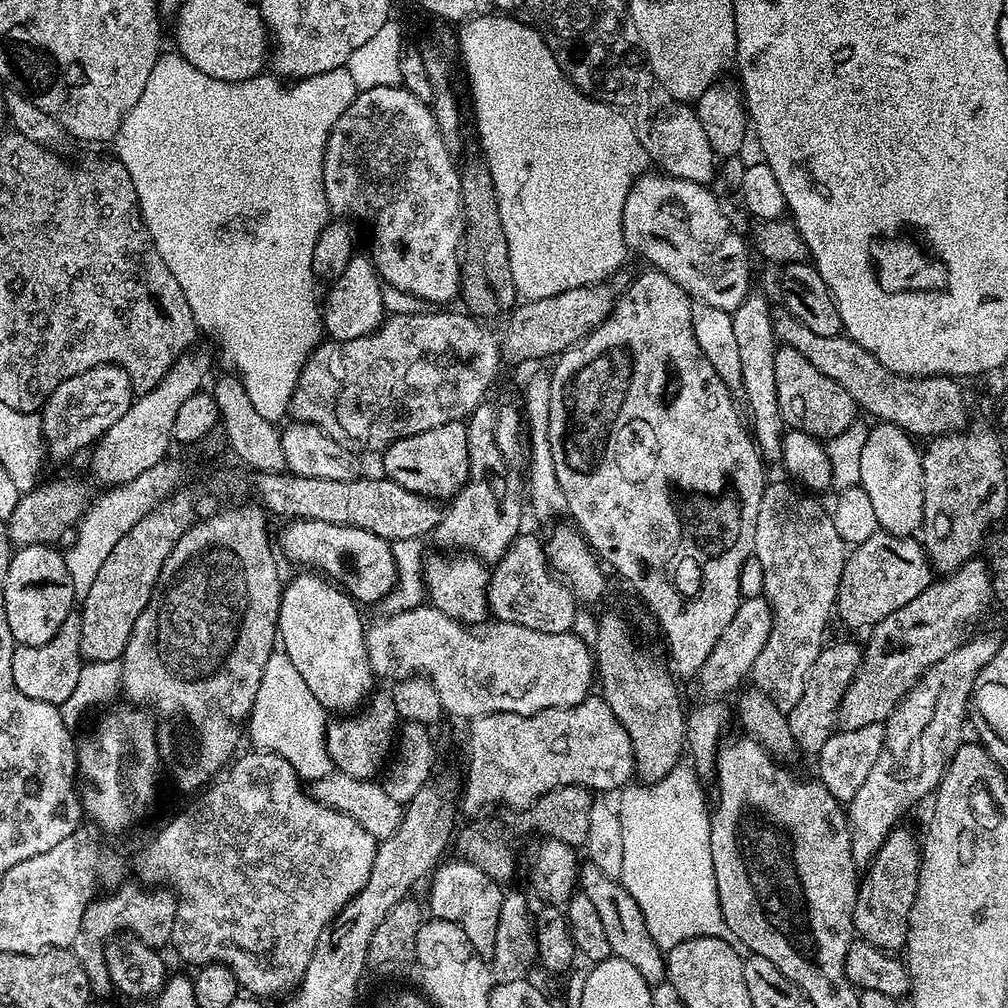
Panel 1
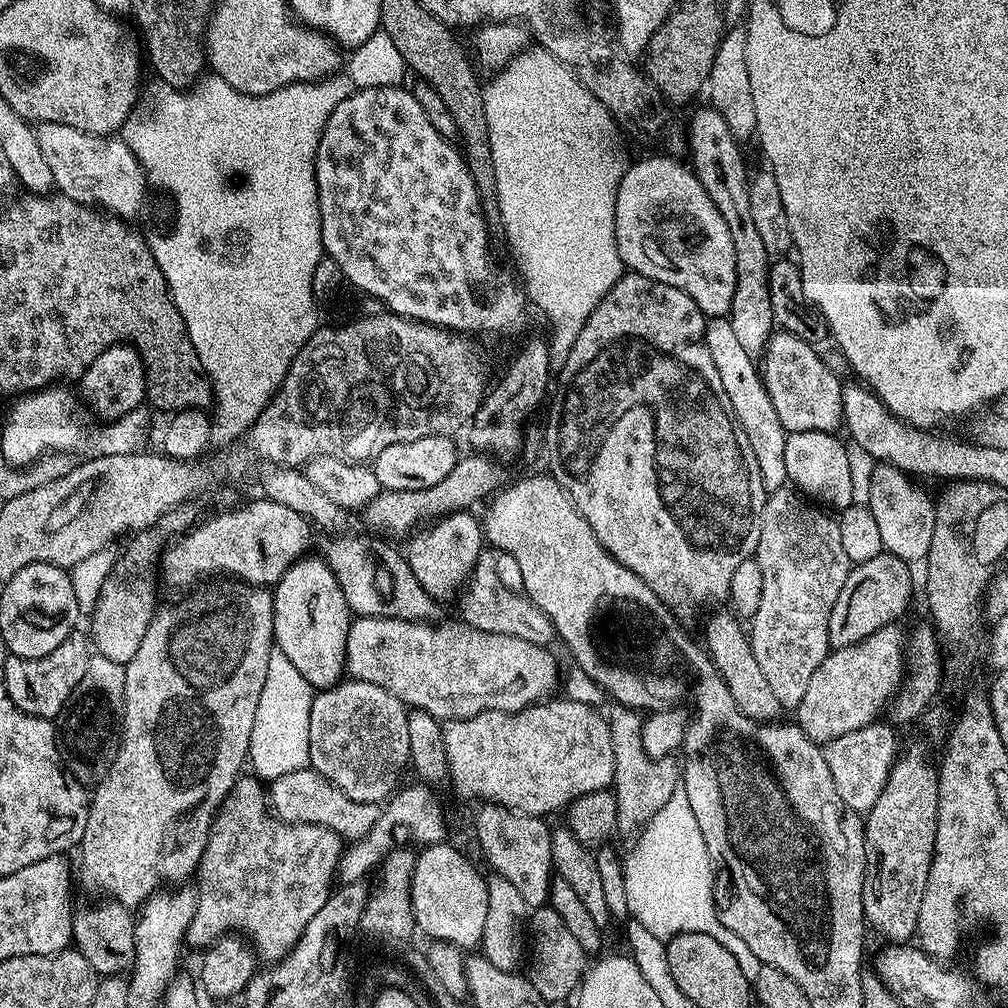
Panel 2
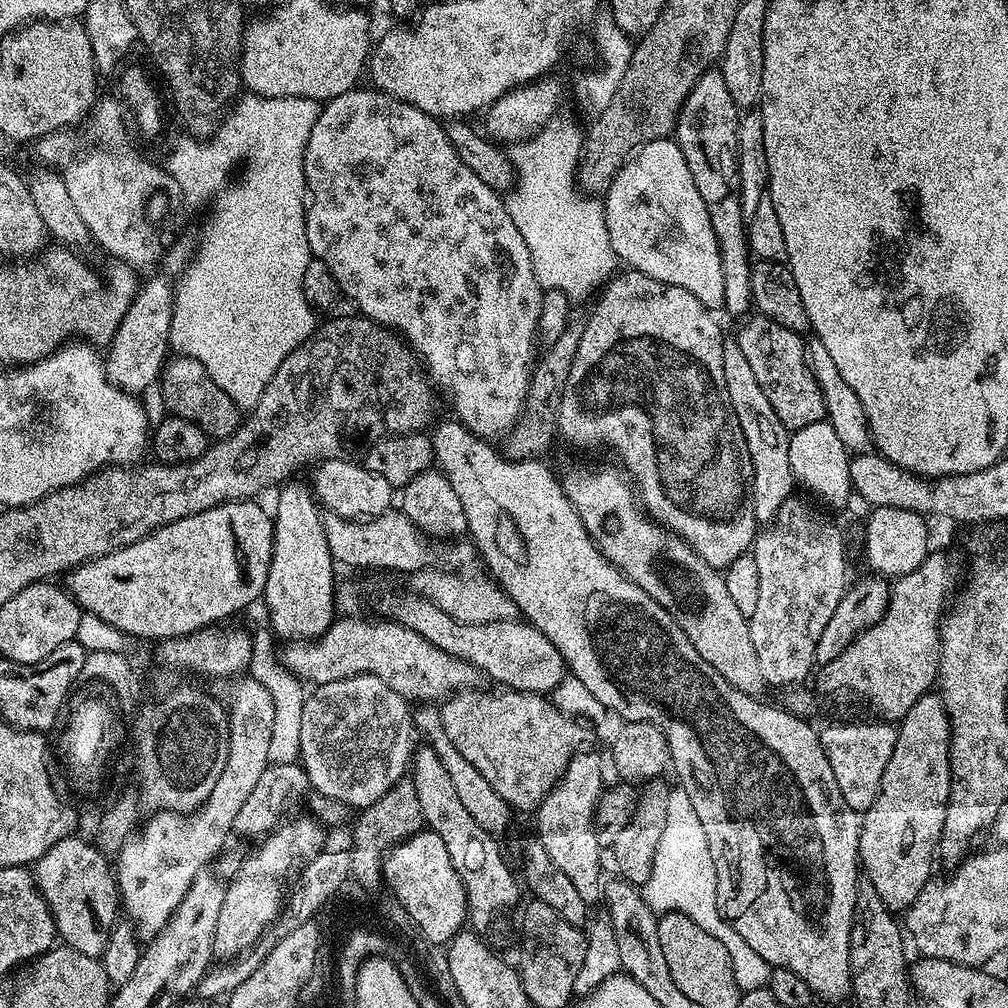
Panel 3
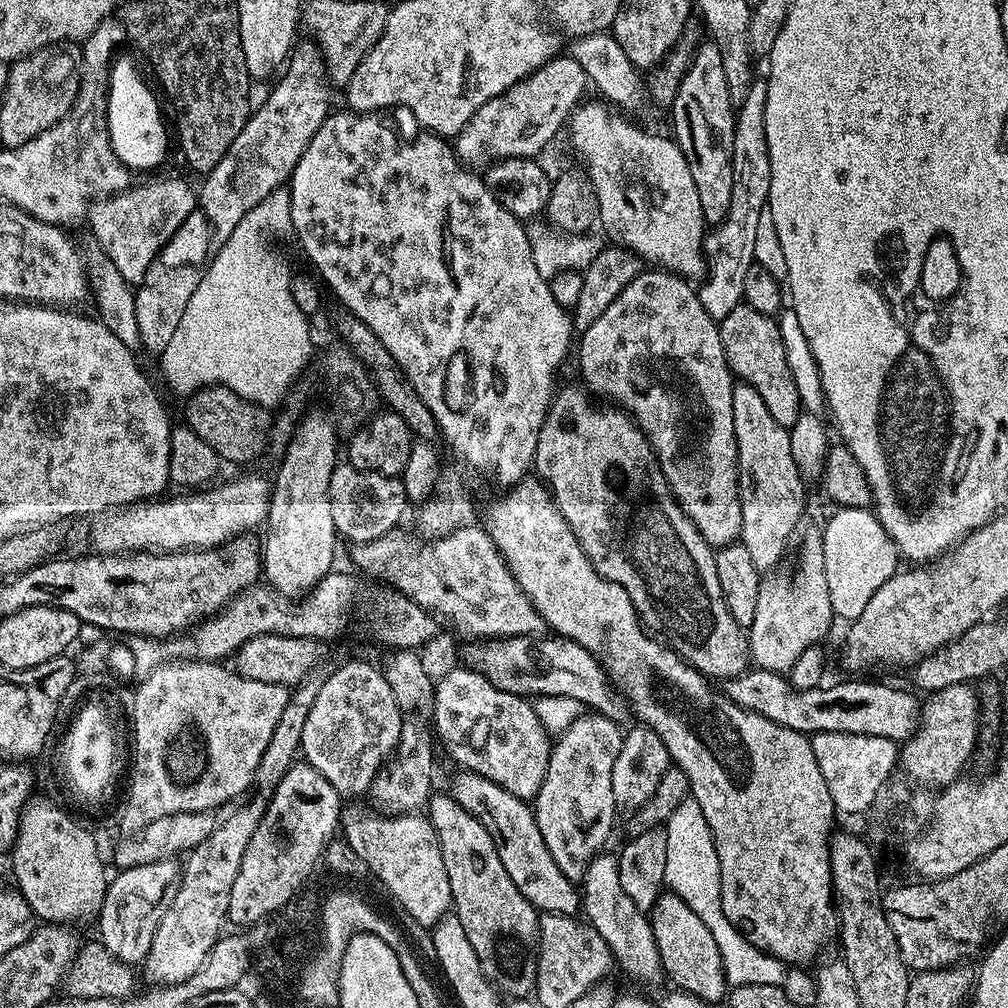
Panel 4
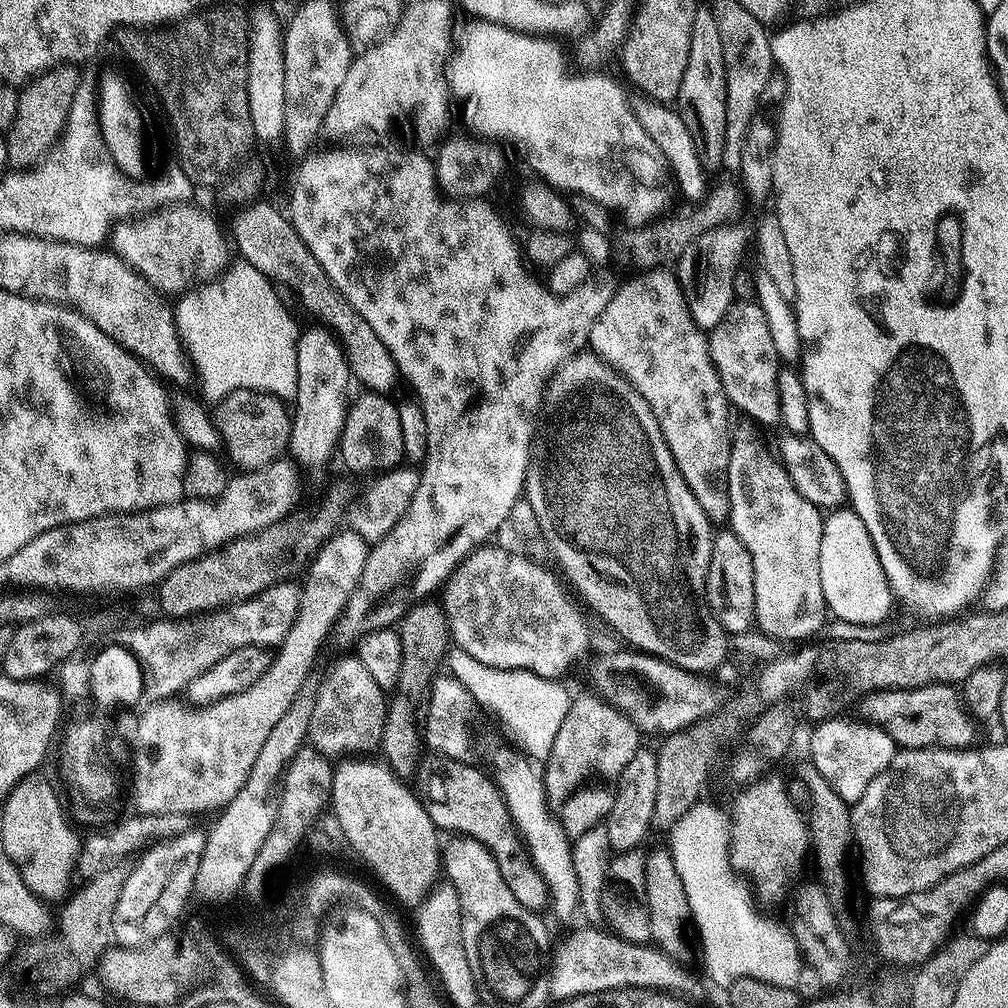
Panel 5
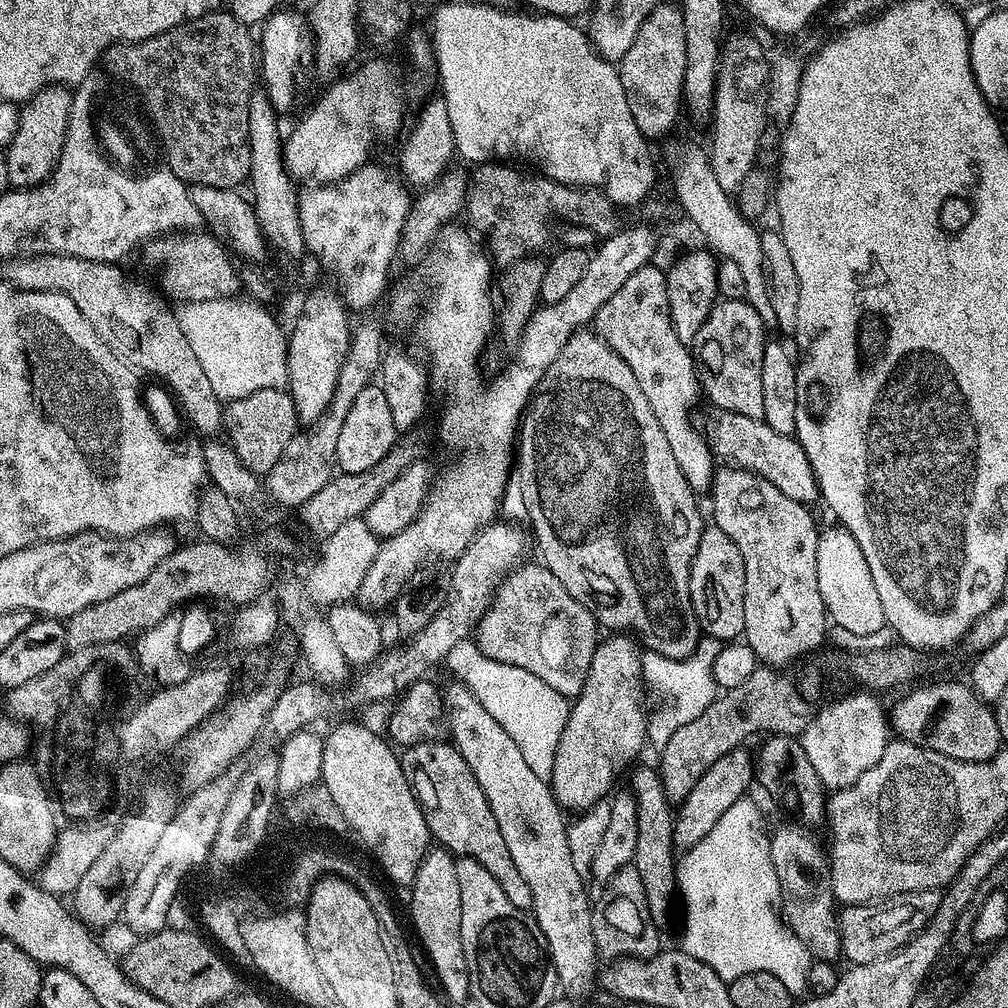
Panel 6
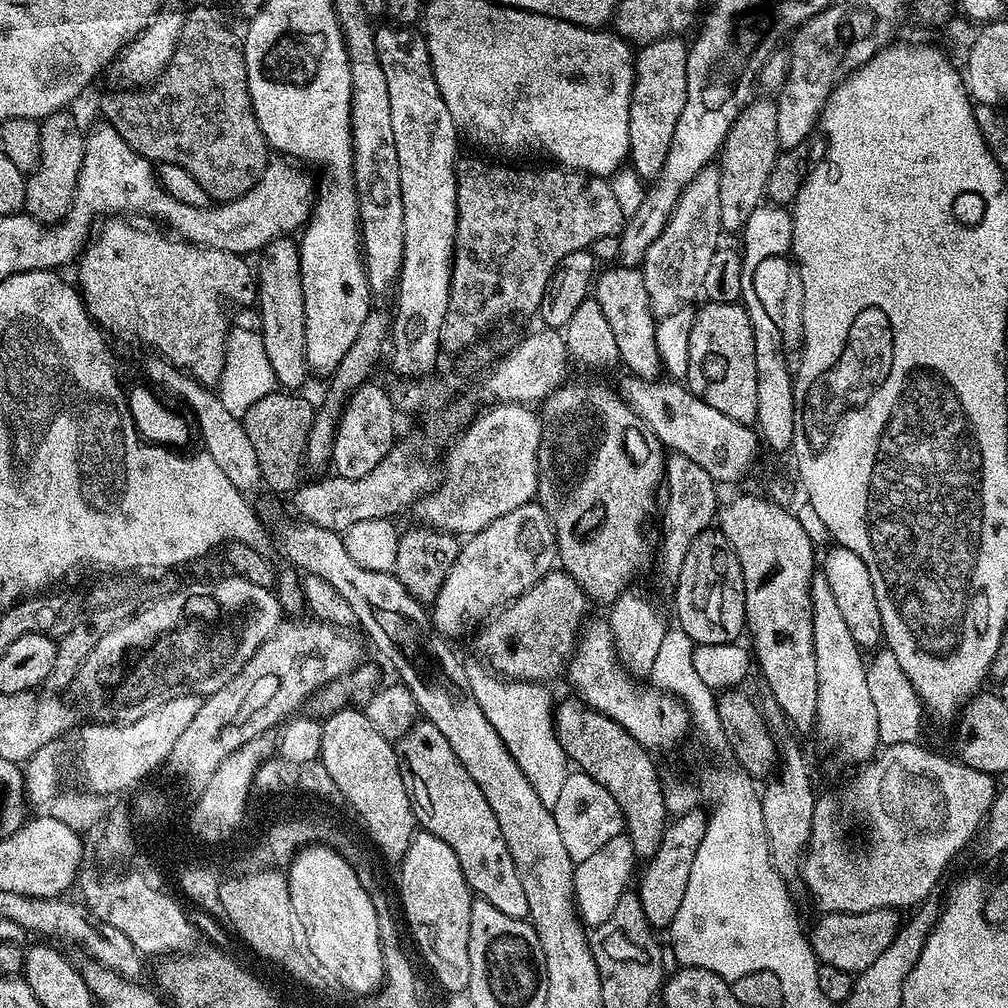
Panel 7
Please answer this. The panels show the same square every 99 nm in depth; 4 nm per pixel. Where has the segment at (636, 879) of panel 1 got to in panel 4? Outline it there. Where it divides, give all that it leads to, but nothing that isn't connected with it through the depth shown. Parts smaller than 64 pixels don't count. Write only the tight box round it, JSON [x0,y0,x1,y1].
[664,799,784,988]

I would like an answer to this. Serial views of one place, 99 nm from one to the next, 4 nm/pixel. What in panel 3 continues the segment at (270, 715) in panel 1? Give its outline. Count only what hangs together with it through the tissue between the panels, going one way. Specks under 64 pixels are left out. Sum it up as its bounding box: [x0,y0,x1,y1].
[251,627,306,763]

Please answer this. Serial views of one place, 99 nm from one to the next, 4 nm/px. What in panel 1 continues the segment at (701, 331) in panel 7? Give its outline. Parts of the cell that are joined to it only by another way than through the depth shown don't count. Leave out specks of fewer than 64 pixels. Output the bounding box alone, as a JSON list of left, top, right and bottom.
[774,347,858,438]

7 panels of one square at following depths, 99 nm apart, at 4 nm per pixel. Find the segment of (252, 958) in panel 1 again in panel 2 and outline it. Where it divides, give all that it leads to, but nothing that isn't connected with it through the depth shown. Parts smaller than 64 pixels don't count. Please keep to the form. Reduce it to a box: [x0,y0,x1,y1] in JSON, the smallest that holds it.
[187,774,346,962]

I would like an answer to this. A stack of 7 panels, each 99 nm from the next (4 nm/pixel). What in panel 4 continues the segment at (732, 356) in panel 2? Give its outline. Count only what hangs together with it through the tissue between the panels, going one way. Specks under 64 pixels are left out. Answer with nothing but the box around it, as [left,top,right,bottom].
[732,382,805,570]

